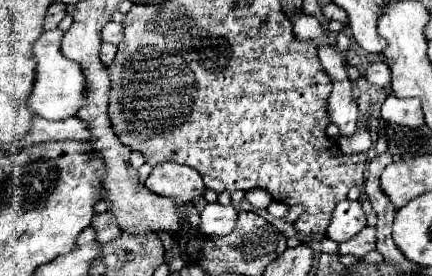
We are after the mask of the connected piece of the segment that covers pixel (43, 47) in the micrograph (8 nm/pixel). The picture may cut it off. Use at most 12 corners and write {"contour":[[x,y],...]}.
{"contour":[[60,29],[34,43],[28,105],[50,121],[88,105],[86,77],[62,55]]}

